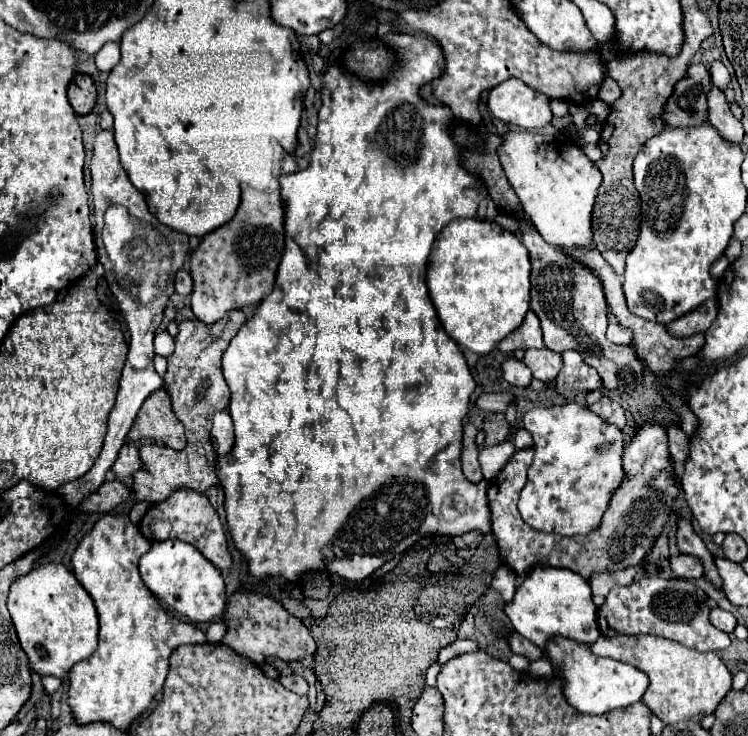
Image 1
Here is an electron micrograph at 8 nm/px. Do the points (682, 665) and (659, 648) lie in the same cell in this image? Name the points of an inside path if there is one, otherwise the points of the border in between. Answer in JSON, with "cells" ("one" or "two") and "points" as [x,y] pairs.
{"cells":"one","points":[[674,651]]}

